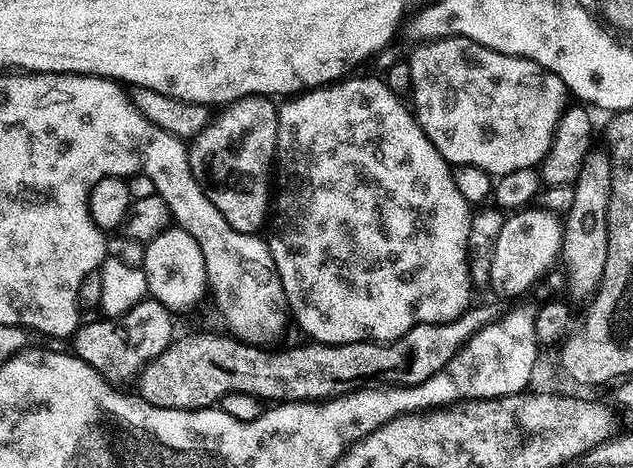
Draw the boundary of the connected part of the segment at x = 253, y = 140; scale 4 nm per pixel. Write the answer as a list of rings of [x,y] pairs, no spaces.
[[[248,96],[225,105],[217,117],[213,117],[203,130],[193,137],[188,146],[188,161],[196,180],[209,193],[210,202],[214,203],[226,222],[239,233],[259,233],[270,212],[272,200],[272,175],[276,156],[279,109],[277,103],[265,96]]]

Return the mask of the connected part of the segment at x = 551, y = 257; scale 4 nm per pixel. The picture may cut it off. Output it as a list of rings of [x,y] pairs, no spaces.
[[[538,206],[527,207],[522,215],[528,219],[528,225],[505,223],[502,234],[498,234],[498,242],[494,242],[488,284],[500,296],[520,296],[530,291],[536,279],[552,263],[557,263],[560,254],[564,233],[561,217],[554,212],[544,212]]]

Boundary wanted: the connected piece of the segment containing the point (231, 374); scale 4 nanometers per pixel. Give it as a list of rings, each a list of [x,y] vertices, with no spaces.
[[[490,305],[481,308],[469,307],[458,318],[445,324],[419,324],[414,326],[402,338],[387,342],[363,340],[349,344],[318,344],[304,342],[297,348],[286,352],[272,352],[255,344],[245,344],[231,334],[219,336],[216,332],[196,332],[193,336],[173,339],[162,354],[139,369],[140,388],[138,395],[154,406],[163,408],[211,408],[219,405],[220,399],[231,392],[241,392],[257,396],[262,402],[319,402],[333,400],[336,396],[345,396],[358,388],[369,386],[407,386],[426,382],[434,374],[438,374],[458,354],[458,350],[469,343],[487,324],[497,319]]]

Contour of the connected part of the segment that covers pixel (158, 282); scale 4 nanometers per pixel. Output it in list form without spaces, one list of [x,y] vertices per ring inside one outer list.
[[[169,226],[162,234],[143,245],[144,261],[142,267],[148,283],[148,296],[162,302],[169,312],[179,314],[192,308],[200,299],[209,295],[208,275],[206,274],[206,258],[202,258],[202,250],[198,250],[198,242],[186,234],[186,230]]]

